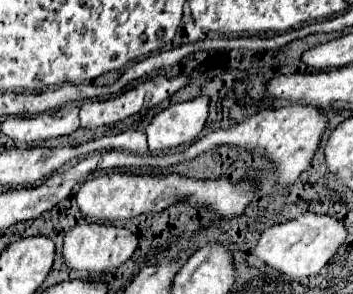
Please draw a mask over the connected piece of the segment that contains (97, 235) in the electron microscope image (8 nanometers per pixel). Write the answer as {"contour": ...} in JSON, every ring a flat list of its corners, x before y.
{"contour":[[84,223,84,225,76,225,74,229,70,229,66,233,66,237,64,237,64,261,70,267,82,269,82,271,94,271,94,273,114,271,116,267,120,267,124,261,130,259,136,245,138,245,138,237,130,229,114,227,114,225]]}

